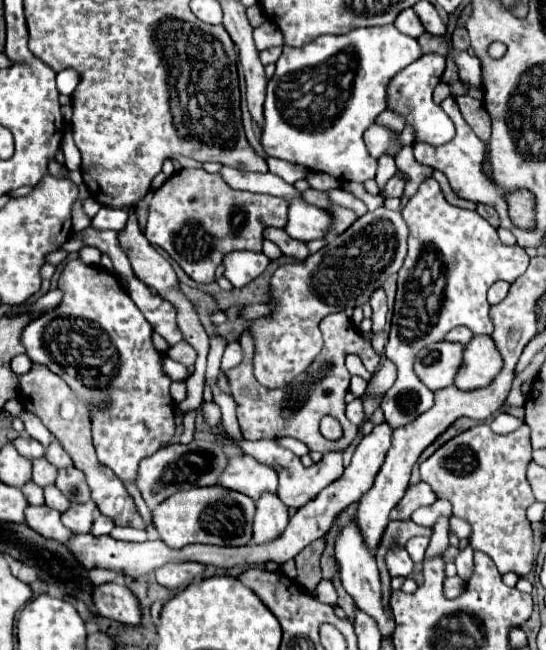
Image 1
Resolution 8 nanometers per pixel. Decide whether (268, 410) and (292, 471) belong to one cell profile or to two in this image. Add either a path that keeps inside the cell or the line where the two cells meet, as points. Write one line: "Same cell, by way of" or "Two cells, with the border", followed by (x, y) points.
Two cells, with the border (243, 440), (256, 441), (259, 439), (276, 438)

